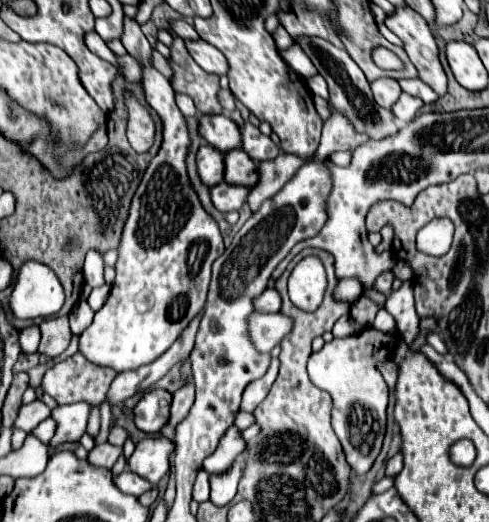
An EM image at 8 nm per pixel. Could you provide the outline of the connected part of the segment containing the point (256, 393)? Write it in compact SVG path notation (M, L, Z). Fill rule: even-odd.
M271 357L271 363L269 363L269 369L267 373L261 377L261 379L255 379L247 385L245 393L243 393L243 401L241 401L241 411L247 411L247 413L253 413L255 407L267 397L271 385L275 383L277 379L277 369L279 369L279 359L277 357Z

